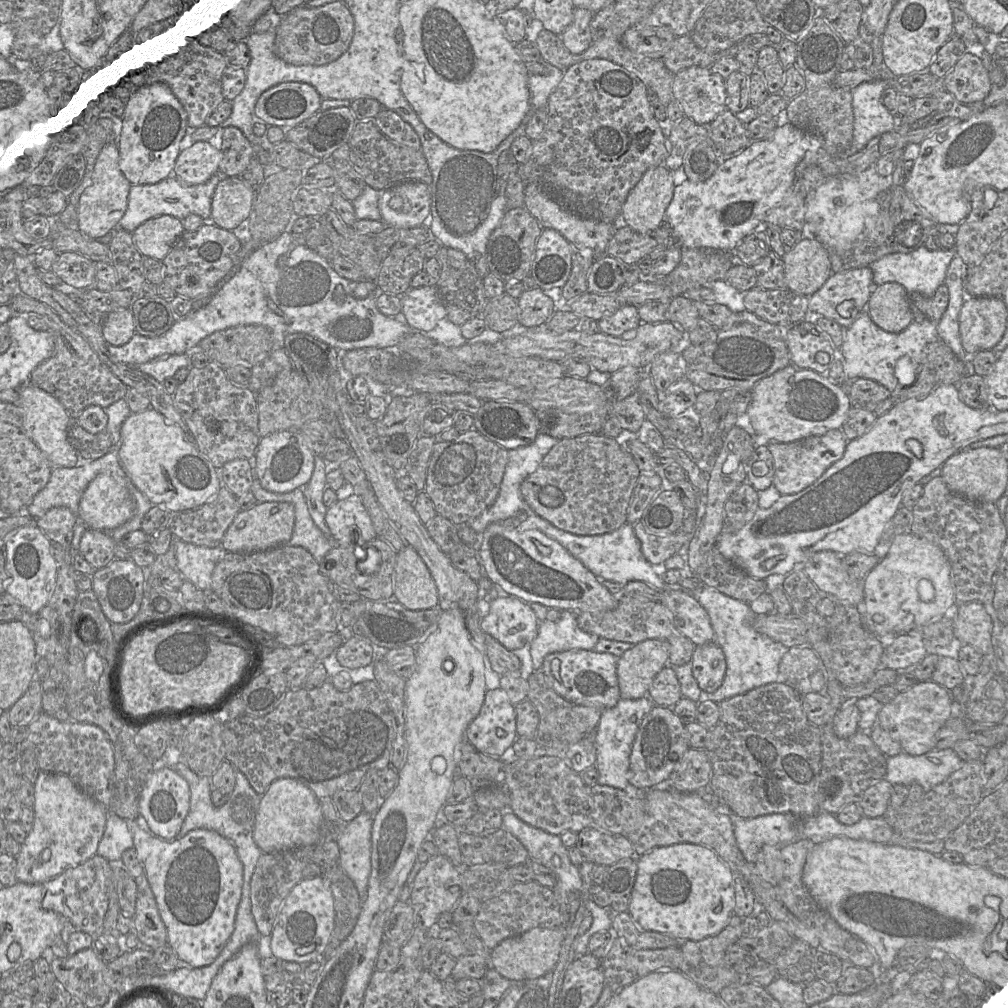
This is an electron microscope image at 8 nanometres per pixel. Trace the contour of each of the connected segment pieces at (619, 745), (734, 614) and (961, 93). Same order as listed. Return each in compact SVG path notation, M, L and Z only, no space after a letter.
M647 696L639 699L620 698L615 706L603 710L597 728L593 733L596 746L598 783L619 789L630 787L629 764L632 744L643 718L655 704Z
M704 586L694 595L709 615L715 634L713 642L723 650L727 665L722 685L712 693L706 694L702 691L699 701L712 700L721 703L760 686L778 682L779 665L788 648L754 629L752 623L757 616L749 603L727 596L709 586Z
M969 52L948 72L943 83L945 90L962 104L983 101L992 87L982 59Z

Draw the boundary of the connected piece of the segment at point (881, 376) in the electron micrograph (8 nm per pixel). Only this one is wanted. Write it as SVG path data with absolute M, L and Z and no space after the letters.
M865 310L845 329L843 343L840 347L834 345L834 353L837 348L840 348L844 355L845 382L857 378L868 378L882 384L892 392L900 384L895 375L898 360L904 356L909 357L918 375L923 363L924 350L938 339L937 323L928 318L923 322L913 321L900 333L890 333L878 327Z

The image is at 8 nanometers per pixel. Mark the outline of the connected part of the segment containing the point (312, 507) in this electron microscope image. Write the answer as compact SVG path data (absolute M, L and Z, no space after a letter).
M316 456L314 460L313 473L303 487L304 499L308 512L320 531L336 545L331 532L325 522L326 507L323 504L323 493L326 488L326 471L325 463L322 456Z

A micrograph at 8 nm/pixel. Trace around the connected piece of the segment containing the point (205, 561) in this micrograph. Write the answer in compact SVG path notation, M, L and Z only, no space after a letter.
M173 539L171 545L175 548L176 569L183 579L203 592L212 591L212 572L228 552L221 545L208 548L179 539Z

